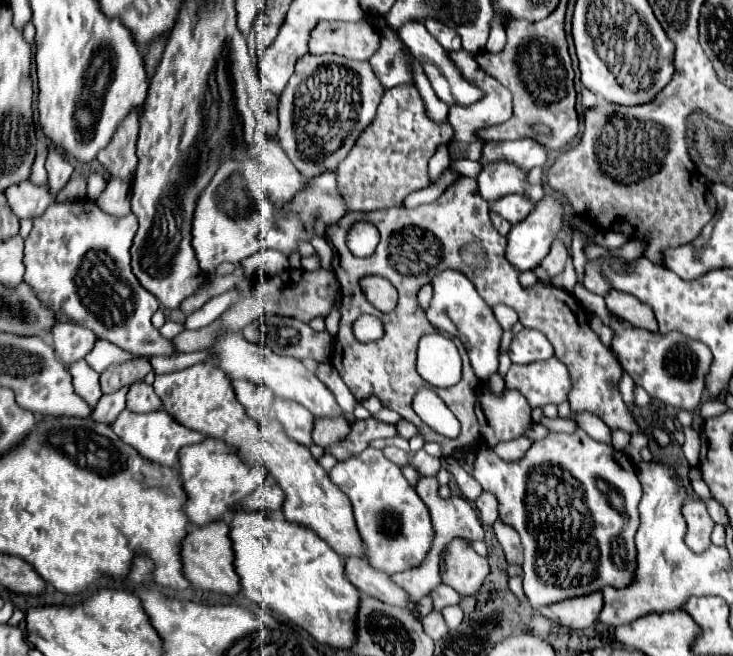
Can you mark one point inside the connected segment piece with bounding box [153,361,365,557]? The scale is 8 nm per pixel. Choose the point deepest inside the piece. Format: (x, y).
(201, 396)

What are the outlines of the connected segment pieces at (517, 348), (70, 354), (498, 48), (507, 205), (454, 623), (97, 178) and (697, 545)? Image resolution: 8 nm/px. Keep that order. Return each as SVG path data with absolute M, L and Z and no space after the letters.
M523 329L513 337L509 355L513 363L535 363L549 359L553 355L553 347L541 331Z
M55 323L53 327L53 345L55 353L63 363L73 363L77 359L83 359L85 353L93 347L93 341L97 337L89 333L83 325L77 323Z
M493 19L493 23L491 23L491 33L489 33L489 41L487 41L487 51L489 53L501 53L503 51L503 47L505 47L505 29L503 29L503 25L497 21L497 19Z
M515 193L515 195L505 195L505 197L497 199L497 201L493 201L489 205L489 209L493 213L501 215L503 219L507 219L511 225L515 225L515 223L523 221L531 213L533 201L527 195L517 195Z
M445 607L441 613L443 613L445 623L447 623L449 629L457 629L457 627L461 625L461 621L463 621L463 611L461 611L461 607Z
M91 173L91 175L87 177L87 195L93 197L93 201L97 201L97 199L99 199L99 193L103 193L103 189L105 189L105 179L103 179L103 175Z
M701 499L687 501L683 505L683 515L687 521L687 537L685 543L693 551L705 551L711 545L711 531L715 527L713 519L707 513L707 507L703 505Z

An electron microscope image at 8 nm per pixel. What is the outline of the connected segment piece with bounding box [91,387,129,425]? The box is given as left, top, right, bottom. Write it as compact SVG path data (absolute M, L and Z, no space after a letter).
M122 387L117 393L111 393L111 395L103 395L97 403L97 407L93 409L91 413L91 419L95 423L105 423L105 425L111 425L117 415L125 409L126 394L129 387Z

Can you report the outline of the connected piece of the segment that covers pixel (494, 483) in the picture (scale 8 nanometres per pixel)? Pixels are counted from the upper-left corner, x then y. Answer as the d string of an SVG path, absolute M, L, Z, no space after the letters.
M577 429L571 435L551 433L547 439L535 441L525 457L515 463L499 459L485 444L480 444L475 451L471 475L485 491L495 493L499 501L499 519L521 537L525 549L523 589L533 609L575 595L601 591L607 585L623 589L635 581L635 533L639 527L637 505L641 501L641 485L635 475L635 465L627 455Z

